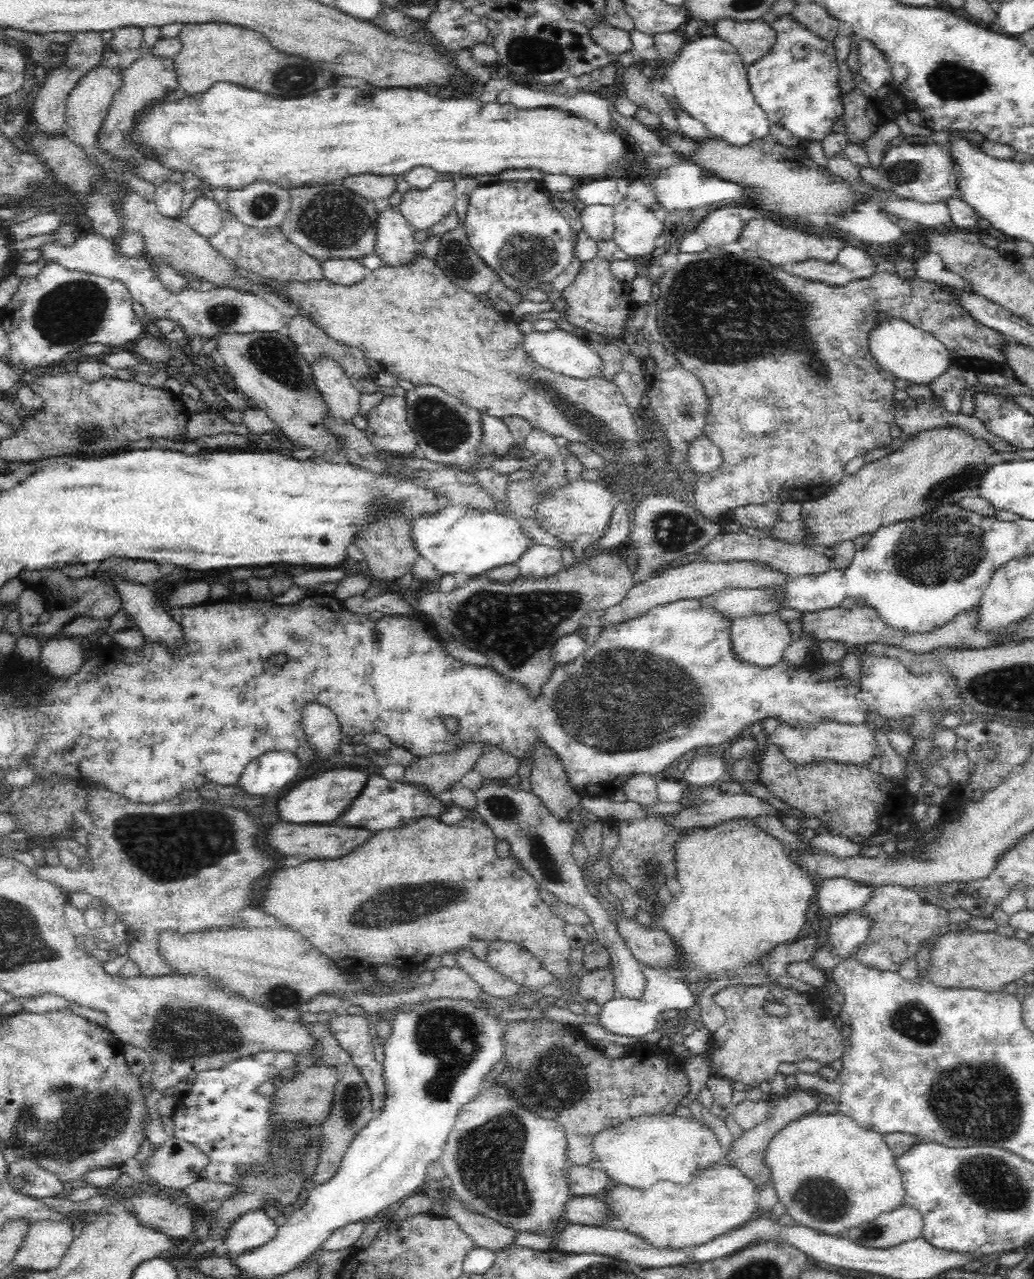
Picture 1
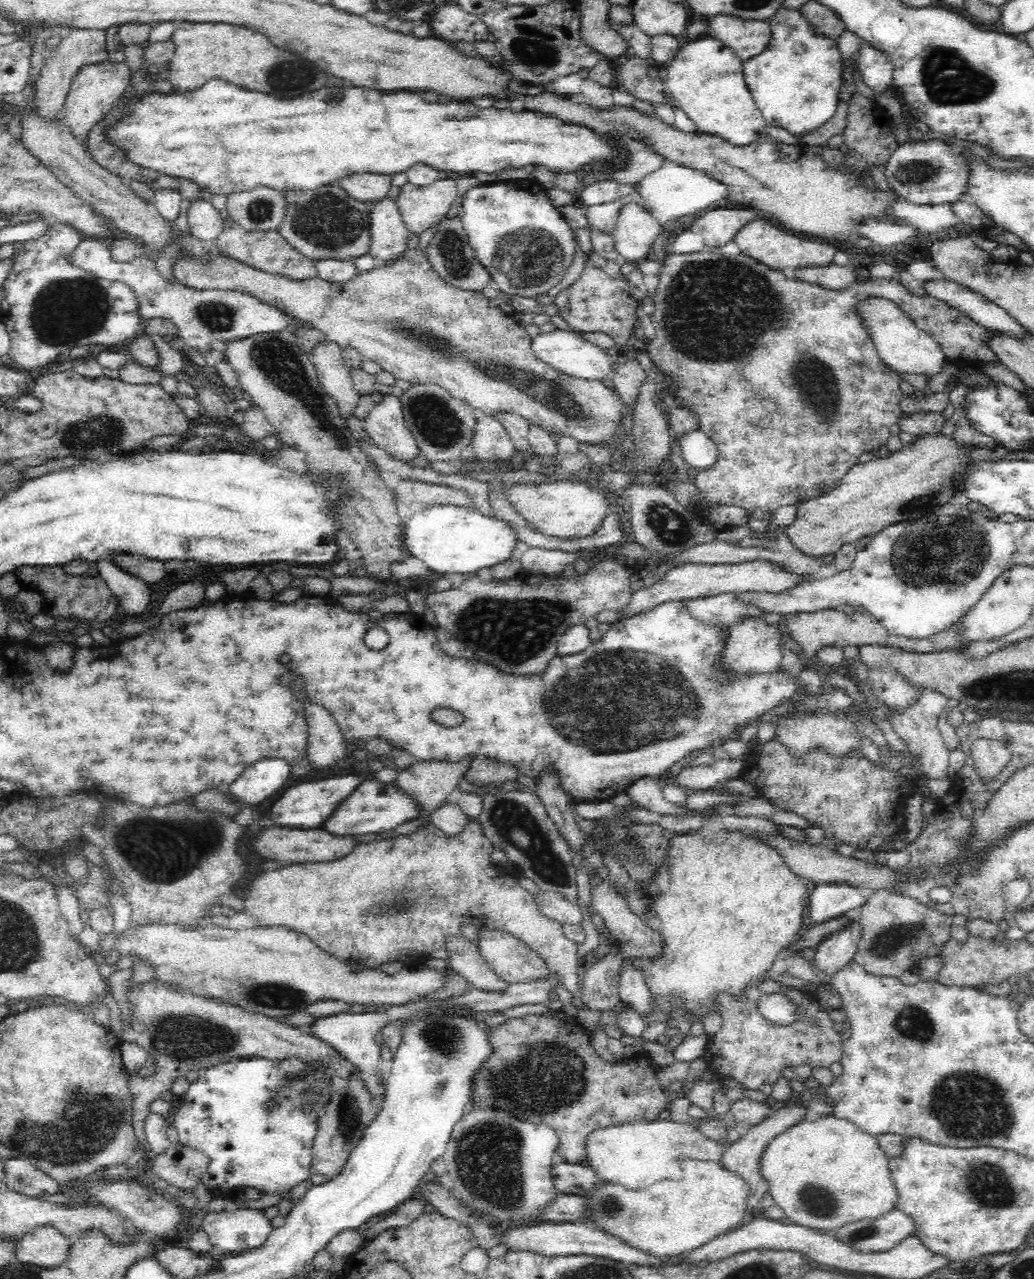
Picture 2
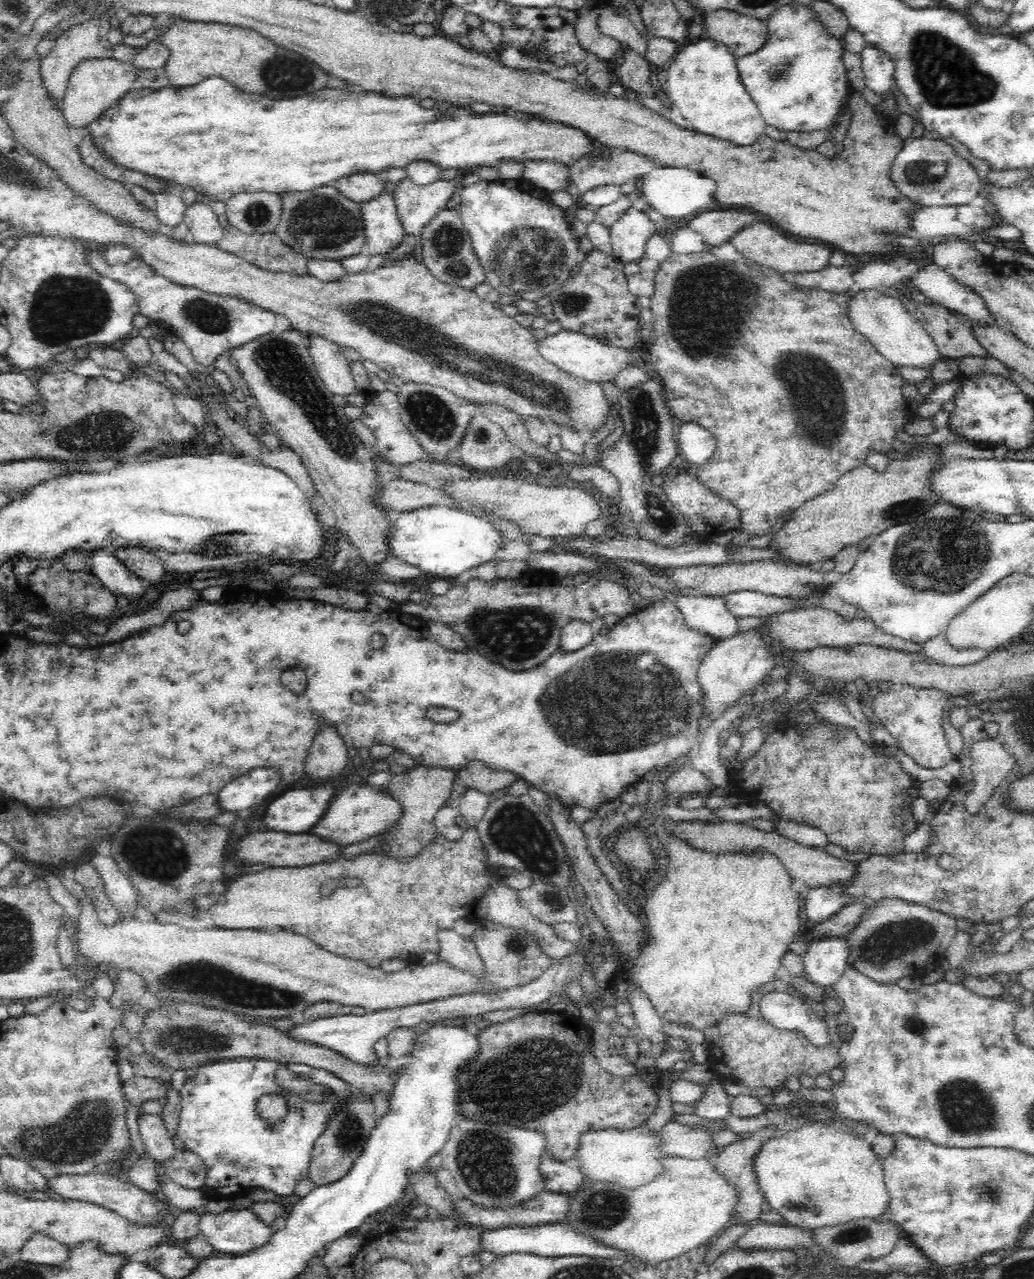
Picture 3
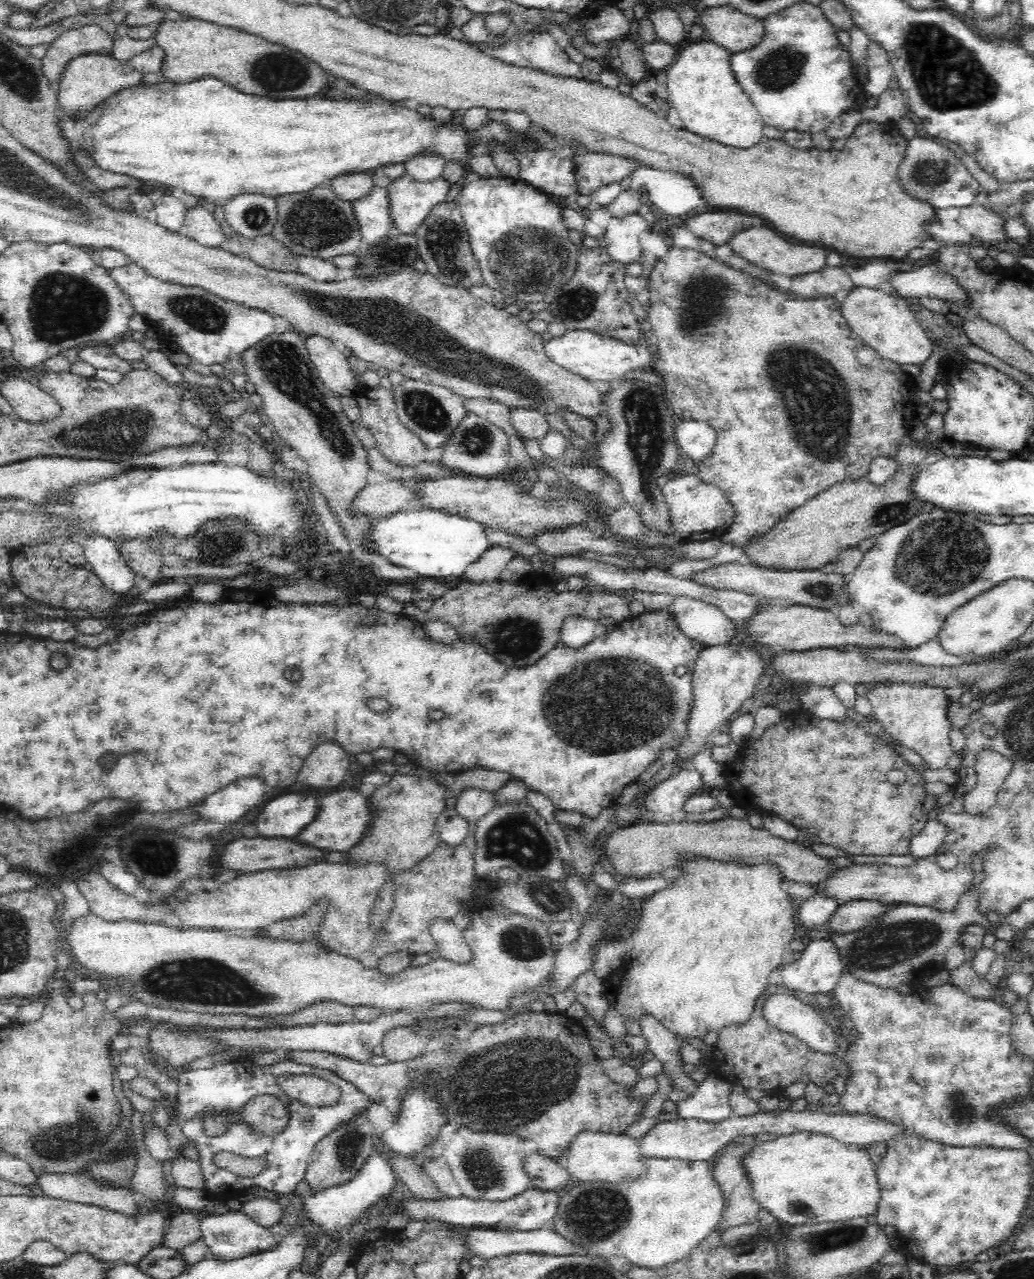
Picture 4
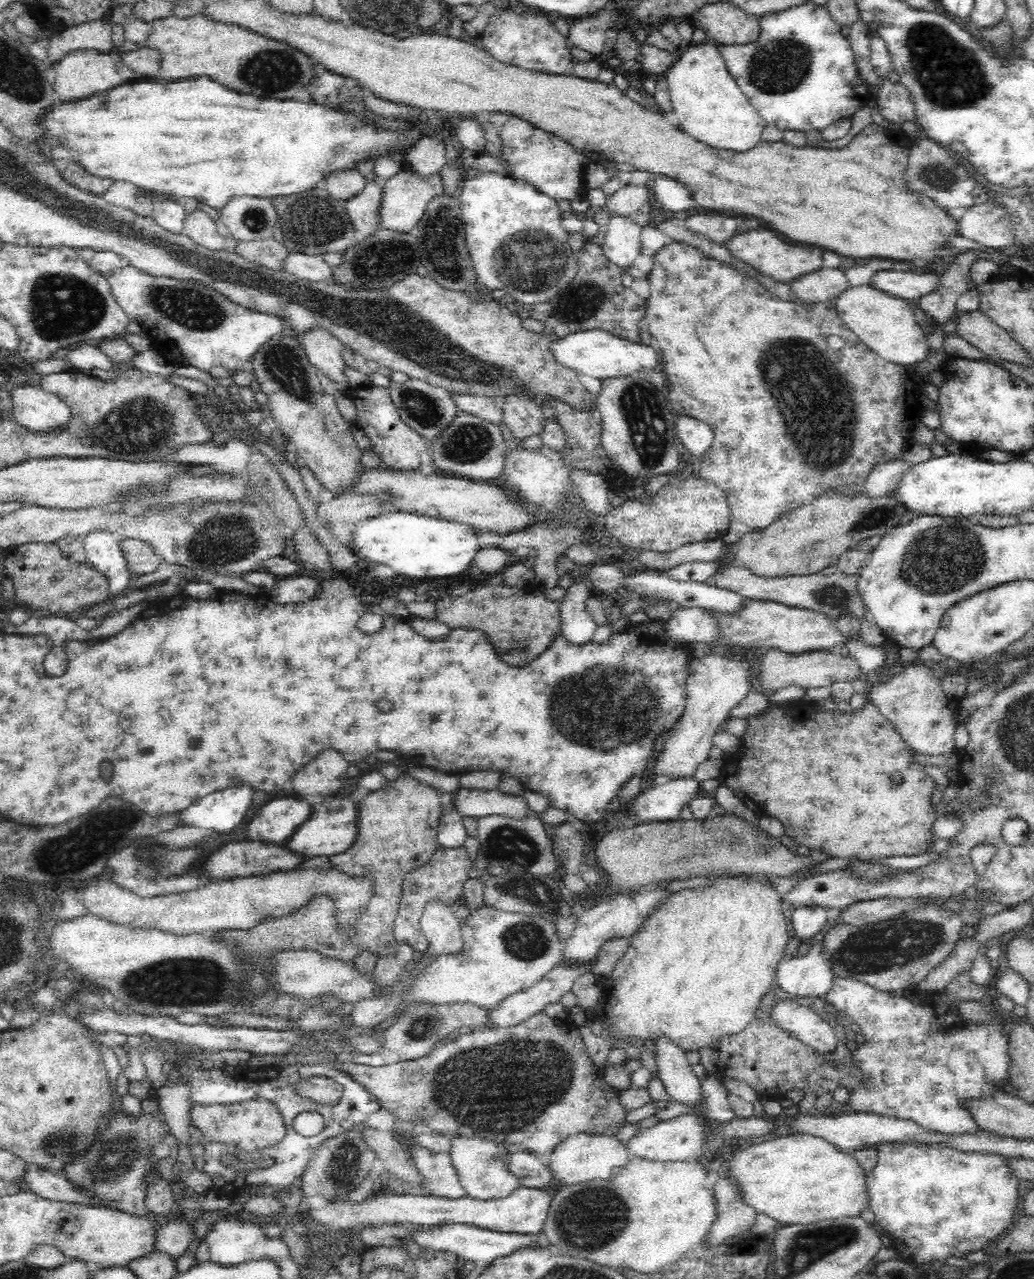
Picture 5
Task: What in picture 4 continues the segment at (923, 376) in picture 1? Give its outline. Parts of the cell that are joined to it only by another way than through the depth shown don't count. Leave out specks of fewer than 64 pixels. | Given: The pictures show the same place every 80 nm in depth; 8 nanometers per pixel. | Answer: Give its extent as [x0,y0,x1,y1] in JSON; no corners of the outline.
[841,288,932,367]

